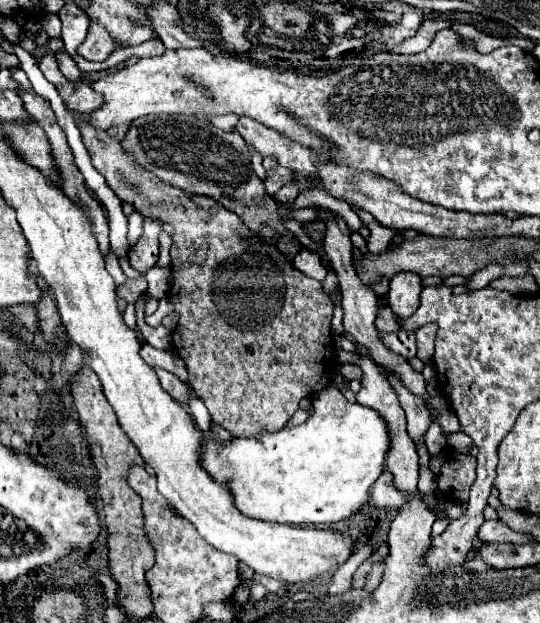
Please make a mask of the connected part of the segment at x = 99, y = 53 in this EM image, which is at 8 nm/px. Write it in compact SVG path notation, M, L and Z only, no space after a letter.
M91 21L89 29L87 29L87 37L85 41L77 47L77 53L89 61L105 61L115 49L119 49L121 45L111 39L111 35L107 33L107 29L103 29L103 25Z

